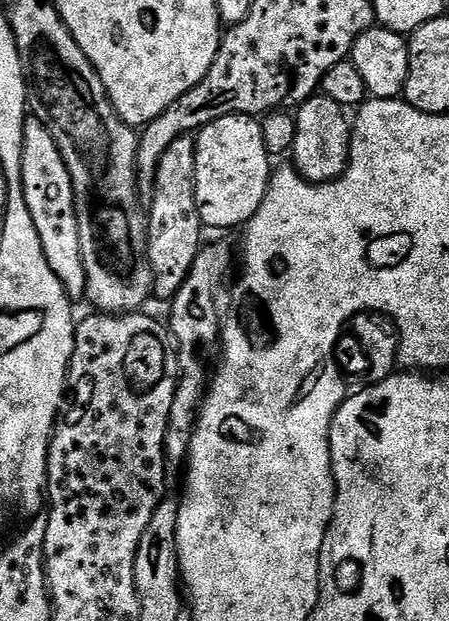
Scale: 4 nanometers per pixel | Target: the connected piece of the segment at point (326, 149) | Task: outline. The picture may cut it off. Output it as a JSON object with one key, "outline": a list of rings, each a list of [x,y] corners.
{"outline":[[[323,93],[303,102],[295,112],[296,133],[291,154],[293,166],[309,184],[334,181],[348,165],[349,147],[352,142],[351,122],[344,117],[345,108]]]}

